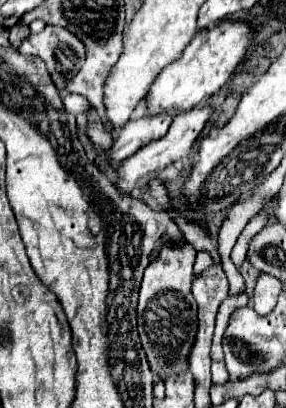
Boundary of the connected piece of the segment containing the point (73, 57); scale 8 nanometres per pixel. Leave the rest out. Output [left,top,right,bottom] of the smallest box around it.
[19,24,85,90]

